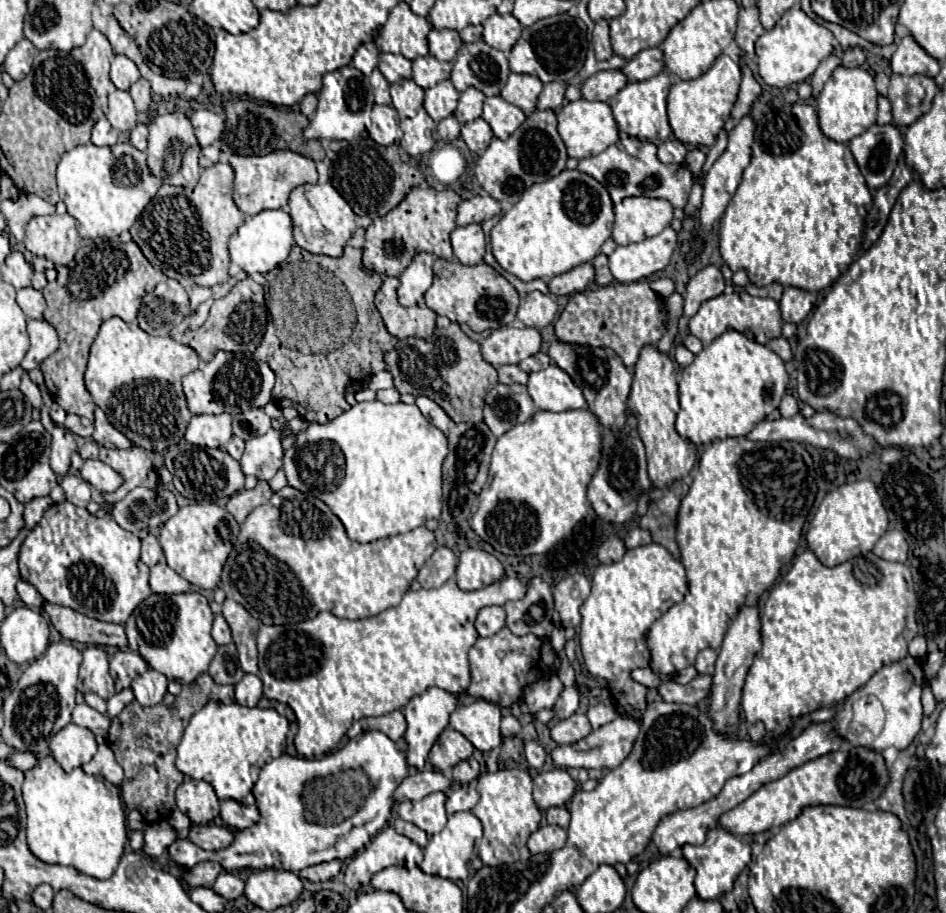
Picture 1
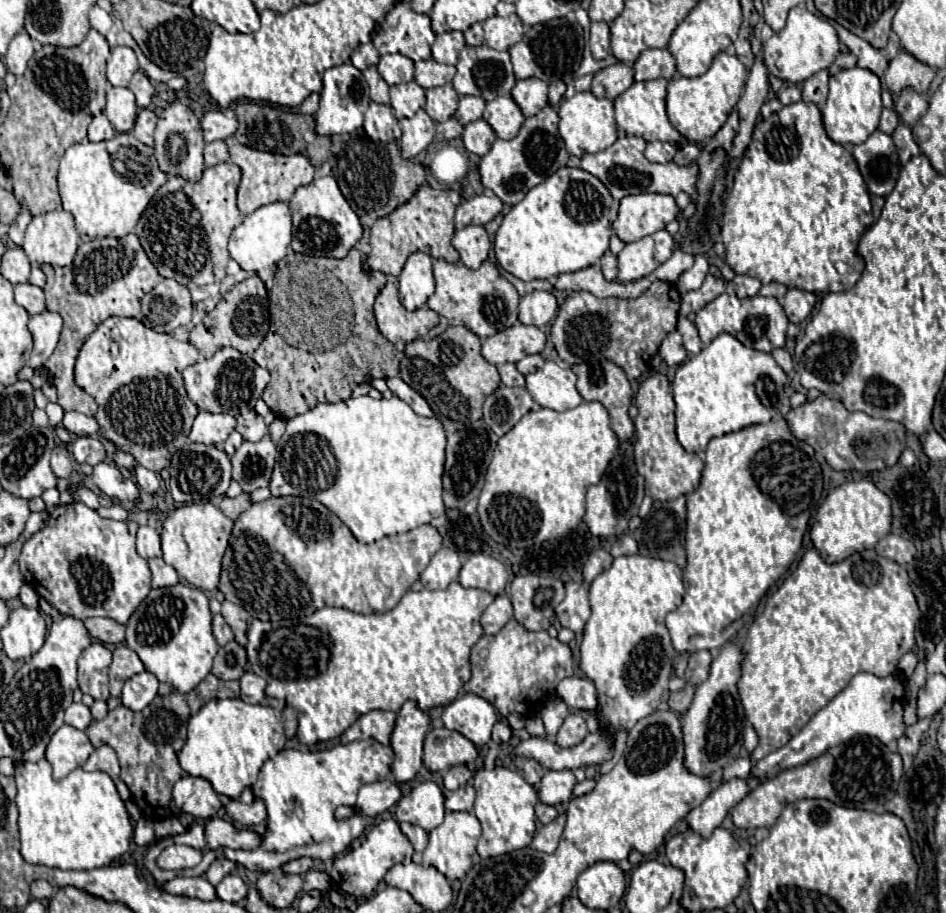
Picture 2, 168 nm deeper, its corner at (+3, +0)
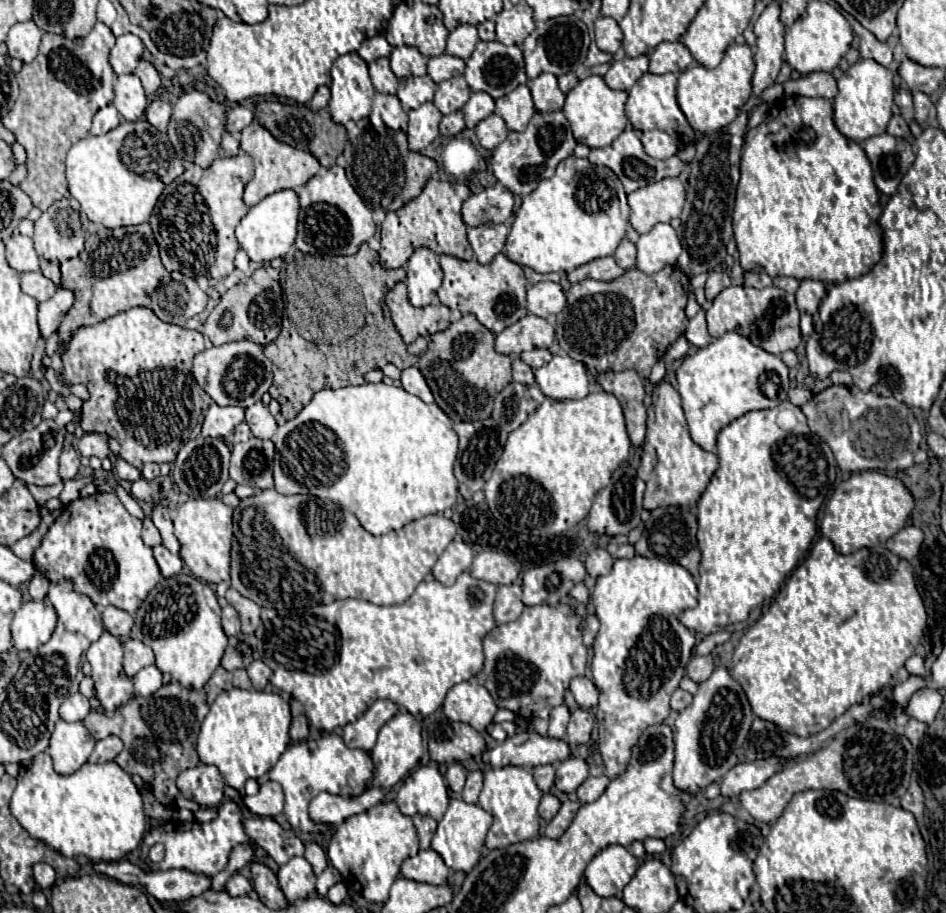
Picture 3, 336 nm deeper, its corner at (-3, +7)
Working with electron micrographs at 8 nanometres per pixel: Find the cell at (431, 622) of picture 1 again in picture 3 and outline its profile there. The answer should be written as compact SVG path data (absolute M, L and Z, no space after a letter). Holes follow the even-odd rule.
M461 573L457 583L453 587L445 587L441 585L439 581L431 581L431 583L419 583L415 593L401 605L389 605L389 607L381 607L381 605L373 605L369 601L363 601L363 599L343 599L343 601L333 601L329 605L315 605L315 607L305 607L305 609L293 609L293 611L287 611L285 615L279 613L277 609L263 609L261 613L261 625L259 629L255 631L257 635L257 651L261 655L261 661L267 663L271 669L273 669L273 677L271 677L271 685L277 687L277 689L283 689L287 693L291 693L303 707L305 707L305 715L309 719L309 723L317 729L325 729L325 731L331 731L335 727L345 727L347 723L353 723L355 719L359 719L367 707L371 707L371 703L375 703L377 699L389 699L393 701L395 705L407 709L411 715L431 715L435 713L447 691L451 687L455 687L457 683L463 683L463 681L469 681L473 679L481 669L483 669L483 637L493 631L497 627L495 623L495 617L493 617L493 601L495 601L495 595L497 595L497 587L487 583L487 581L479 581L475 577L471 577L469 573Z

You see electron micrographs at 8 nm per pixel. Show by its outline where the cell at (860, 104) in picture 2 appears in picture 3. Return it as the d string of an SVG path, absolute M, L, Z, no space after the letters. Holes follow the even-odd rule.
M861 59L849 67L849 71L839 79L839 93L833 99L835 125L851 141L865 141L869 137L885 133L885 127L893 115L893 73L873 59Z

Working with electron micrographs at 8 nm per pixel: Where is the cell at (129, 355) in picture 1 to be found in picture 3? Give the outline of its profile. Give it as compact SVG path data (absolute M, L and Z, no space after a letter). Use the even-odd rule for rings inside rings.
M133 307L133 309L129 309L129 311L123 311L123 313L119 313L119 315L115 315L115 317L109 317L109 319L105 319L105 321L101 321L101 323L97 323L97 325L89 325L89 327L79 327L79 329L77 329L77 331L73 331L73 335L71 335L71 339L69 339L69 341L67 341L67 343L65 343L65 353L63 353L63 355L61 355L61 359L63 359L63 373L65 373L65 377L67 377L67 379L69 379L69 381L71 381L71 383L83 383L83 385L85 385L85 387L87 387L87 389L89 389L89 399L87 399L87 401L83 401L83 413L81 413L81 429L83 429L83 431L101 431L101 433L107 433L107 435L111 435L111 437L113 437L113 439L117 439L117 441L119 441L119 443L121 443L121 451L119 451L119 457L123 457L123 459L125 459L125 461L127 461L127 463L131 463L131 465L135 465L135 467L137 467L137 469L141 469L141 467L143 467L143 465L145 465L145 463L151 463L151 461L153 461L153 463L171 463L171 461L175 461L175 455L177 455L177 453L179 453L179 449L181 449L181 447L183 447L183 443L185 443L185 441L187 441L187 439L189 439L189 437L195 437L195 429L197 429L197 427L199 427L199 423L201 423L201 421L203 421L203 415L205 415L205 411L207 411L207 407L209 407L209 405L211 405L211 397L209 397L209 395L207 395L207 393L205 393L205 391L203 391L203 389L201 389L201 387L199 387L199 385L195 385L195 379L193 379L193 375L191 375L191 363L193 363L193 357L195 357L195 355L197 355L197 353L201 353L201 351L203 351L203 349L205 349L205 337L203 337L203 335L201 335L201 333L199 333L199 331L191 331L191 329L185 329L185 327L179 327L179 325L171 325L171 323L163 323L163 321L161 321L161 319L159 319L159 317L157 317L157 315L155 315L155 313L153 313L153 311L151 311L151 309L149 309L149 307ZM191 401L193 401L193 427L195 427L195 429L193 429L193 435L191 435Z

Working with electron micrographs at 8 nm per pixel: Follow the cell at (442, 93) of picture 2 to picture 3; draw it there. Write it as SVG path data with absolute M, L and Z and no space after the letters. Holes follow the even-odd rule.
M455 77L455 79L443 81L437 85L433 103L443 115L447 115L447 113L459 111L467 103L469 95L471 95L471 89L469 89L465 77Z

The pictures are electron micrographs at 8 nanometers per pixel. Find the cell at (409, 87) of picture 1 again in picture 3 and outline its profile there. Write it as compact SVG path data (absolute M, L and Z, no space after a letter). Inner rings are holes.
M429 75L425 77L409 77L409 79L399 79L399 89L397 89L397 97L403 105L405 111L409 109L417 109L419 105L433 101L435 95L435 83Z

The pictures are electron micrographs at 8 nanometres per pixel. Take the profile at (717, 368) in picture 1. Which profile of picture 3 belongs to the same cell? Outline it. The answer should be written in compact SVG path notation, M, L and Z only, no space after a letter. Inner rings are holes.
M731 331L731 333L725 333L723 337L715 339L713 343L709 343L703 349L695 349L693 353L689 353L689 357L683 359L681 367L677 369L677 391L683 399L683 411L685 411L689 431L691 431L691 439L705 451L715 451L719 431L723 427L727 427L731 421L735 421L737 417L741 417L749 411L755 411L755 409L777 407L781 401L787 399L789 369L781 361L781 357L771 355L771 353L763 351L761 347L755 347L747 337Z

